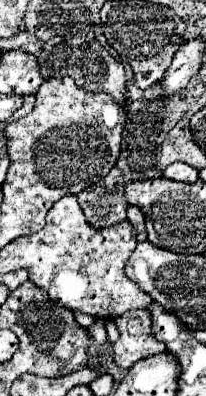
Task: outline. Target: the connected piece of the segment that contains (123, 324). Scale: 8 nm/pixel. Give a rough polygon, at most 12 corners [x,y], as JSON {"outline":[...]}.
{"outline":[[131,310],[115,320],[113,360],[131,368],[165,352],[151,332],[151,312]]}

